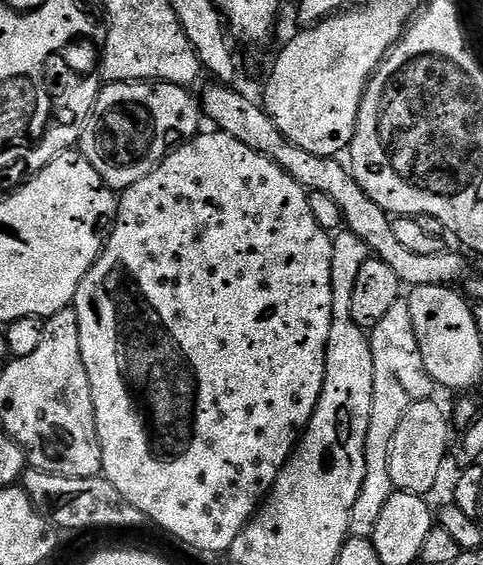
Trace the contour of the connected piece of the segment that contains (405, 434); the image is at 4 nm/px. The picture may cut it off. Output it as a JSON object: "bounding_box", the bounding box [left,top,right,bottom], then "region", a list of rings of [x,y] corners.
{"bounding_box":[390,398,452,497],"region":[[[428,398],[412,405],[412,409],[404,413],[400,425],[396,428],[396,437],[392,437],[390,472],[395,491],[407,491],[413,495],[426,497],[432,485],[435,484],[440,464],[451,450],[452,423],[448,418],[447,408],[445,411],[440,404],[434,402],[433,398]]]}

